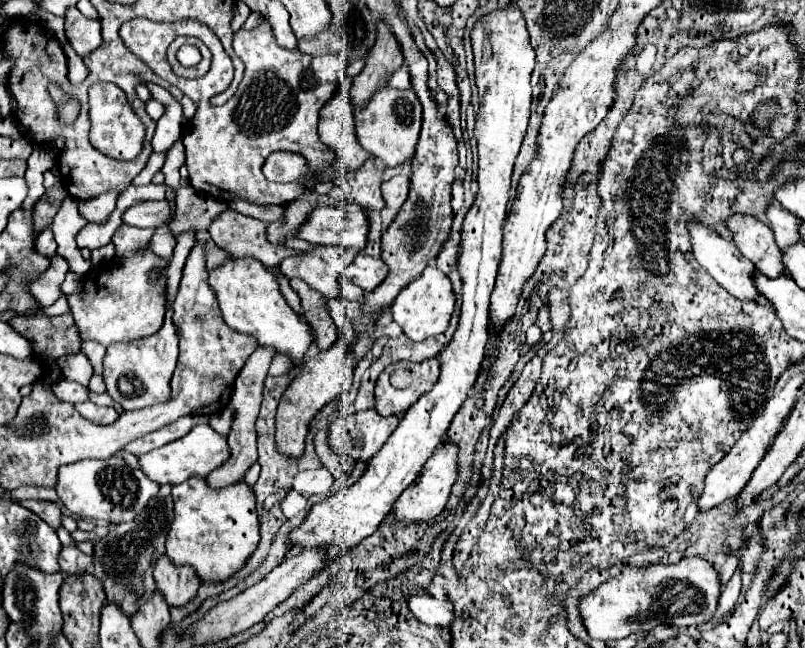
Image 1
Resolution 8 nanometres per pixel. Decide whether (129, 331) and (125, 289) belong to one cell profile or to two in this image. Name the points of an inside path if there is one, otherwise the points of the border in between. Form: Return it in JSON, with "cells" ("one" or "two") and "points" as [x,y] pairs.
{"cells":"one","points":[[130,310]]}

